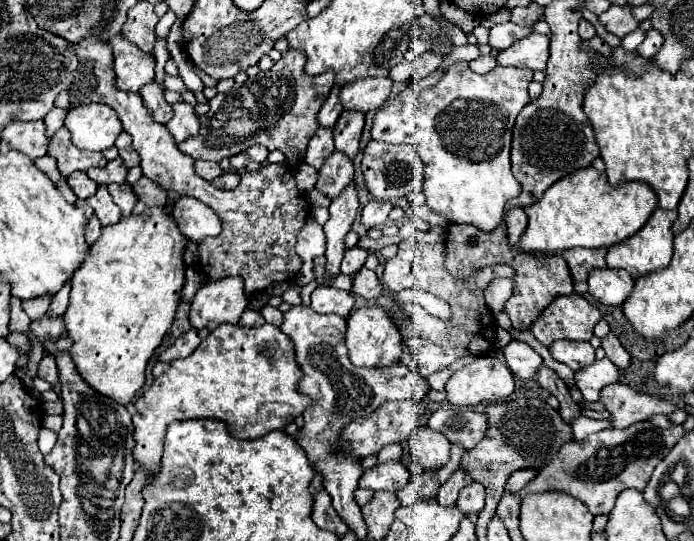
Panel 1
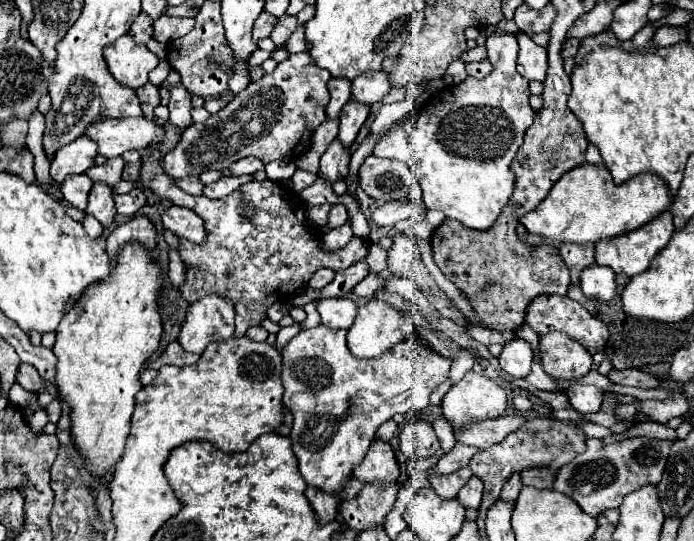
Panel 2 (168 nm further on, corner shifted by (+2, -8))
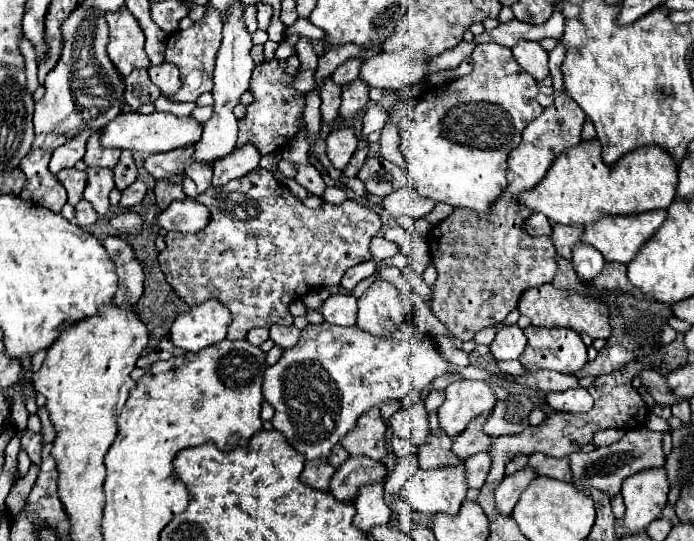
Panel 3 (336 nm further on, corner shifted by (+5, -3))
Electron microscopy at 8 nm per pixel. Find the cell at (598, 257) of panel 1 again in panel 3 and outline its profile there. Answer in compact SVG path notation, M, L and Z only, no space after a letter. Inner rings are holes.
M553 225L553 243L557 247L557 253L563 259L571 259L571 249L581 241L583 227L581 225Z

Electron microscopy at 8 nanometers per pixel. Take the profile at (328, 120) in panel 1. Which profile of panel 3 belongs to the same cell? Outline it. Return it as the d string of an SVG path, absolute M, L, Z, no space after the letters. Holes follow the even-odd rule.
M349 59L345 61L341 67L337 67L331 75L331 79L337 81L337 85L347 85L351 81L357 79L357 73L359 73L359 65L361 65L361 59Z

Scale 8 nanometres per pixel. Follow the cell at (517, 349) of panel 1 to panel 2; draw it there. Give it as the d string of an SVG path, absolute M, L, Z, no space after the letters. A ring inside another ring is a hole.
M514 338L512 342L508 342L502 350L502 354L498 356L500 366L504 372L508 372L510 376L516 378L526 378L534 360L534 352L530 348L530 344L526 340Z

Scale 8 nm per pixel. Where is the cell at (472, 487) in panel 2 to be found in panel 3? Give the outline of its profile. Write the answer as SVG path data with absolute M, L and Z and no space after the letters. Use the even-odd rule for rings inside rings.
M479 453L479 455L473 455L465 461L465 477L467 477L467 487L469 489L481 489L485 479L487 479L487 473L491 469L491 457L489 453Z

